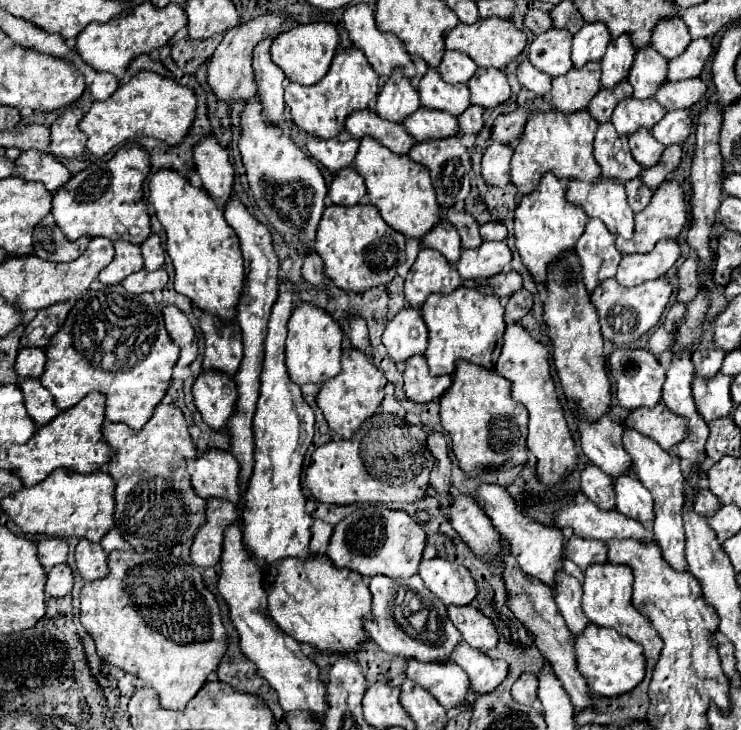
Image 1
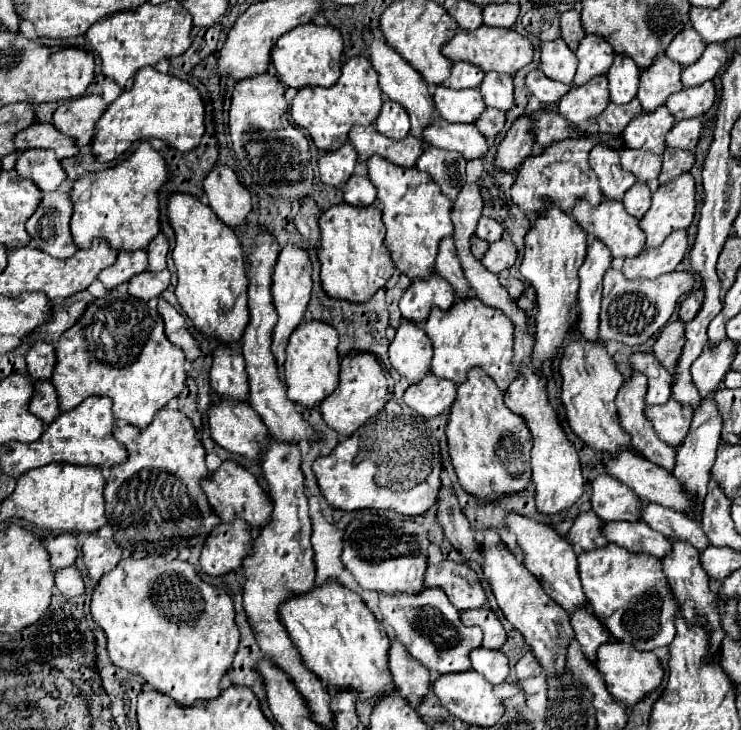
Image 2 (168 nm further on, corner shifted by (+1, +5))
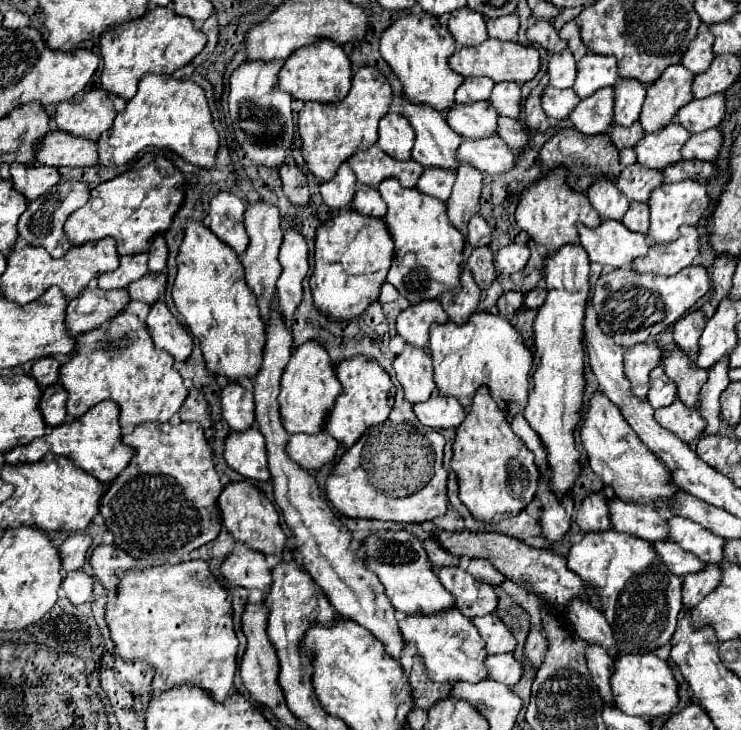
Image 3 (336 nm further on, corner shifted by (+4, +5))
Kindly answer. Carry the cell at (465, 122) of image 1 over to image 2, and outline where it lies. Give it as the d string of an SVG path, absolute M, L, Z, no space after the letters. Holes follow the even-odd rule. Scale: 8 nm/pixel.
M487 107L487 111L483 111L483 117L479 117L479 123L475 123L479 133L483 133L483 137L487 137L489 141L493 141L493 137L503 129L503 125L505 125L505 113L491 107Z

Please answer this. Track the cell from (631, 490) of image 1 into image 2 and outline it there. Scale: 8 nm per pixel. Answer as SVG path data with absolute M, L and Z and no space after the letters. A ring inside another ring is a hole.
M643 501L643 505L641 505L641 521L645 521L649 527L653 527L655 531L659 531L659 533L663 533L667 537L687 539L699 551L703 551L709 545L707 535L703 533L701 525L691 521L685 513L671 511L669 507Z

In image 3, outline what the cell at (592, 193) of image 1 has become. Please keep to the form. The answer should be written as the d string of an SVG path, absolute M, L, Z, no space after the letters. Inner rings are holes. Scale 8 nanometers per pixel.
M602 221L596 229L580 225L578 233L580 245L588 253L588 259L612 269L632 263L636 257L648 253L650 247L642 233L634 233L618 221Z

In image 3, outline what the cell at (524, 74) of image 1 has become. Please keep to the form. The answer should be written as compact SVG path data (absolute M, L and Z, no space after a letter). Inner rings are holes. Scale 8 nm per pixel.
M546 87L544 95L542 95L542 107L546 111L548 117L562 121L566 117L570 117L572 107L576 107L576 103L580 101L580 97L574 93L574 89L554 89L554 87Z

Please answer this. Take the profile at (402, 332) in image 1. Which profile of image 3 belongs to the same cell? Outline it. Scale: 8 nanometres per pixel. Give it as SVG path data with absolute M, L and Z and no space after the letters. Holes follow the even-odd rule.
M406 345L404 351L394 361L396 377L404 387L404 397L416 405L430 399L436 389L434 371L432 371L432 357L424 353L424 349L416 349Z

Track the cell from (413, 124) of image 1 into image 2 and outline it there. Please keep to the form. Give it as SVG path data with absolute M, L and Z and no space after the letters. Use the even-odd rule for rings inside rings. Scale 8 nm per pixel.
M435 117L435 123L423 131L427 135L427 145L459 151L465 159L483 157L487 153L487 139L475 129L473 123L447 123L443 117Z

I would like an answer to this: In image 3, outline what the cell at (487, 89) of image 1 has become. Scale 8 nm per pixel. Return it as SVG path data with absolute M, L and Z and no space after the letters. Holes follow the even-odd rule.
M496 83L494 91L492 91L492 107L510 119L518 119L520 117L520 85L518 83Z

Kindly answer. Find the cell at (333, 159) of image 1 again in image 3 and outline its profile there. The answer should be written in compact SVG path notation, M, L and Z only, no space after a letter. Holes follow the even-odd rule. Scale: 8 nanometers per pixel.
M344 163L344 165L340 165L340 169L332 181L320 185L320 193L322 193L324 203L330 209L342 209L352 203L352 195L356 193L356 187L358 187L356 175L348 167L348 163Z

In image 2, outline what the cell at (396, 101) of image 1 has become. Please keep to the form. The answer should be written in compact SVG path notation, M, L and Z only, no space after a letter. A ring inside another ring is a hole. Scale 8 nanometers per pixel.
M387 99L383 103L381 113L375 119L373 127L391 139L403 139L409 133L409 119L407 119L407 113L403 111L403 107L399 107L399 103Z

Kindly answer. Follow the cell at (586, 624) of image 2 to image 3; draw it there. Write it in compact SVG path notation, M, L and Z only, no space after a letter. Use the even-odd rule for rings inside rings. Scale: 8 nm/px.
M588 645L586 647L586 659L588 659L588 669L592 673L592 679L598 685L602 701L604 703L612 703L610 677L612 677L614 659L602 647L598 647L598 645Z

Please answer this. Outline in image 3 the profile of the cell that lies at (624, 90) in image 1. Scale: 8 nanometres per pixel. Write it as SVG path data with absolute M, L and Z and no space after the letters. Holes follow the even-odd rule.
M634 123L632 127L614 125L608 135L618 149L626 149L626 147L634 147L638 143L638 139L644 137L644 129L640 127L640 123Z

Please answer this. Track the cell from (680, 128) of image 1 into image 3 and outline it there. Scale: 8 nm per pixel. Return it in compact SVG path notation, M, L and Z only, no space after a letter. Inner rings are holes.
M708 129L698 135L690 135L686 141L682 155L684 159L700 159L700 161L714 161L720 155L722 149L722 131L720 129Z

